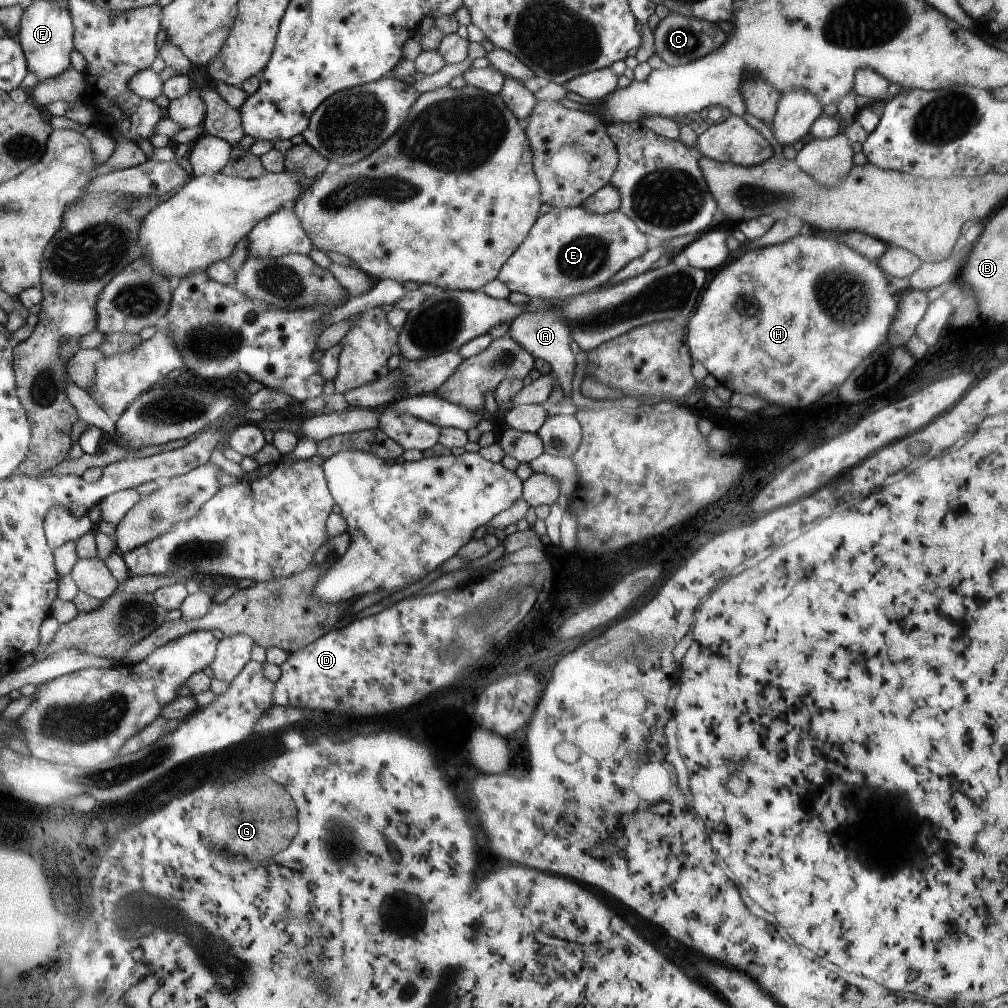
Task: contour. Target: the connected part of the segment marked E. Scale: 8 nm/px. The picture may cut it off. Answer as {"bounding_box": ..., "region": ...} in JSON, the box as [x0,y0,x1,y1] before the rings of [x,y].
{"bounding_box":[496,206,648,301],"region":[[[581,206],[562,209],[553,207],[539,216],[527,238],[503,264],[496,278],[503,282],[510,292],[519,291],[529,299],[562,301],[605,284],[617,270],[641,256],[648,250],[644,235],[634,222],[619,210],[593,214]]]}

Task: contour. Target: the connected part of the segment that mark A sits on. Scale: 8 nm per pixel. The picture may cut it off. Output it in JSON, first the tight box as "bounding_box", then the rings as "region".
{"bounding_box":[508,311,574,399],"region":[[[537,311],[536,313],[524,313],[516,316],[509,323],[508,335],[513,337],[528,353],[532,353],[535,359],[543,359],[549,363],[550,372],[557,377],[564,396],[569,399],[571,394],[571,377],[573,376],[574,358],[569,349],[570,330],[564,319],[556,311]]]}

